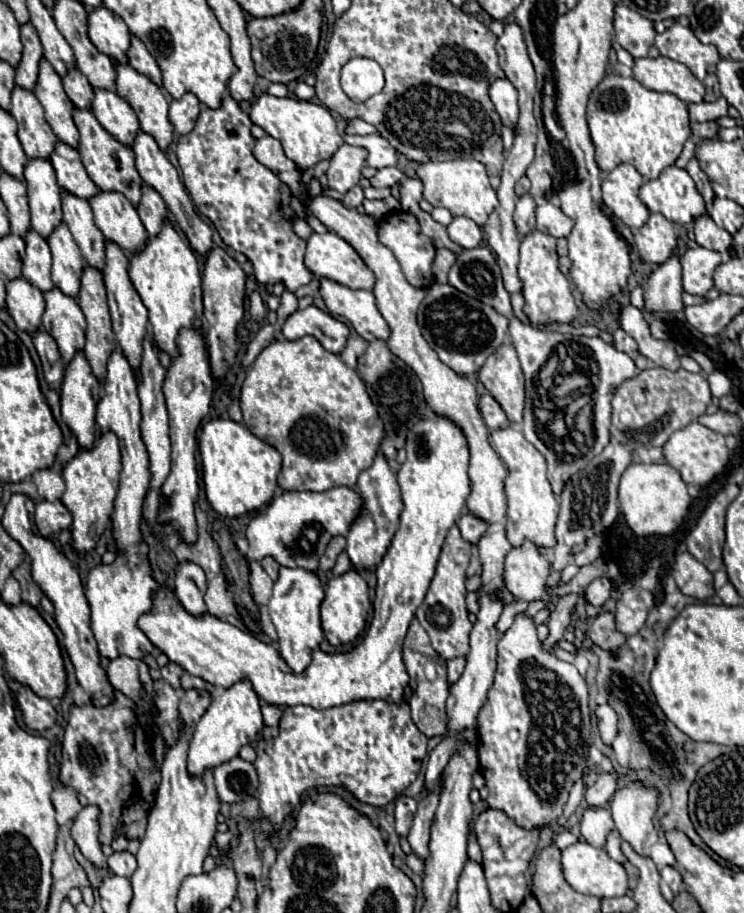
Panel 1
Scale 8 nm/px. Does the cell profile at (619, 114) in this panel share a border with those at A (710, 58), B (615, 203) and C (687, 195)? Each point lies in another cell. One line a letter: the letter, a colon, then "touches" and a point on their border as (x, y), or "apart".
A: apart
B: touches (629, 164)
C: touches (660, 172)

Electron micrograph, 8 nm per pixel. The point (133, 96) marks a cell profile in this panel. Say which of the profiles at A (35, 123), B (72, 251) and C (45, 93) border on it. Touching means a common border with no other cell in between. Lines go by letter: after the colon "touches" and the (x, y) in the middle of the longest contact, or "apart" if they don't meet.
A: apart
B: apart
C: apart

